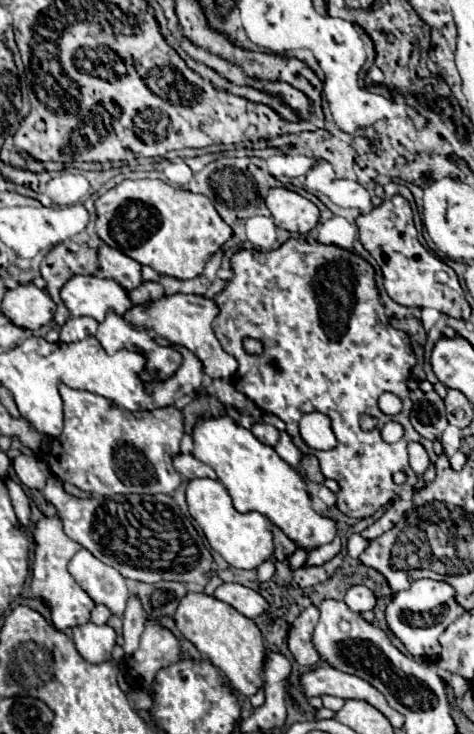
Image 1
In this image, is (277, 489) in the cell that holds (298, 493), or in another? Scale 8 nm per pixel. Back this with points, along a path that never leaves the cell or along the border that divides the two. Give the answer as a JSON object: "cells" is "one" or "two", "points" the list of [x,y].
{"cells":"one","points":[[287,488]]}

